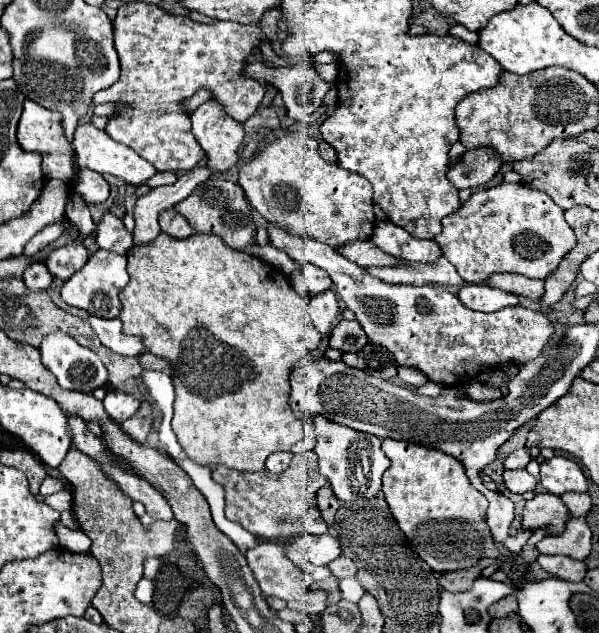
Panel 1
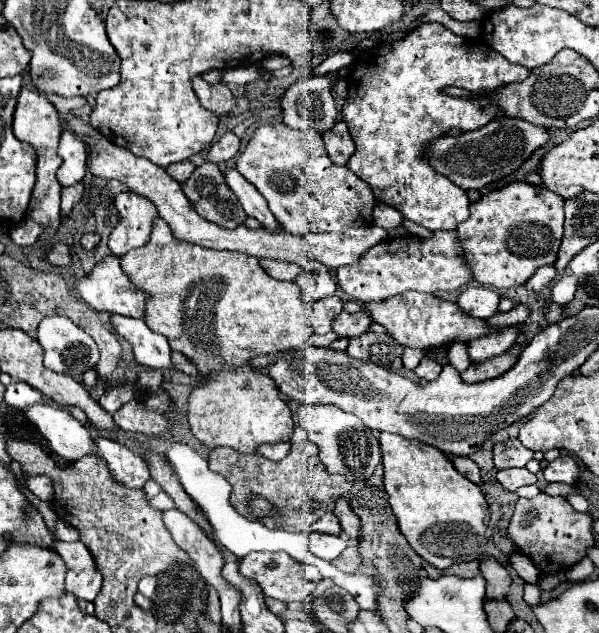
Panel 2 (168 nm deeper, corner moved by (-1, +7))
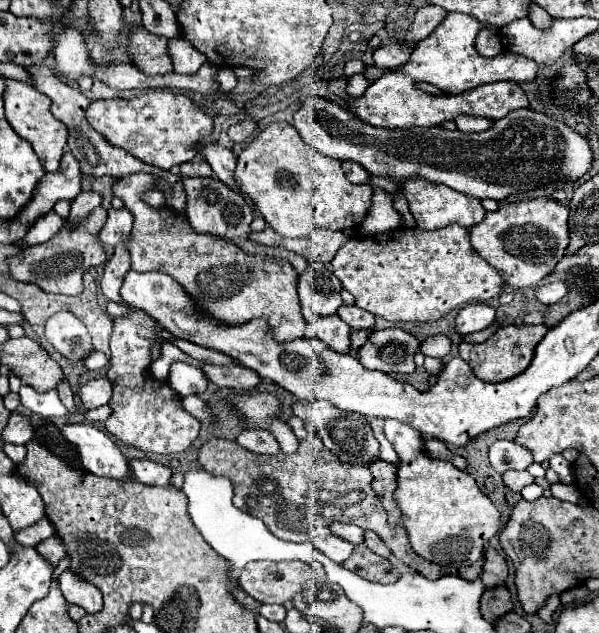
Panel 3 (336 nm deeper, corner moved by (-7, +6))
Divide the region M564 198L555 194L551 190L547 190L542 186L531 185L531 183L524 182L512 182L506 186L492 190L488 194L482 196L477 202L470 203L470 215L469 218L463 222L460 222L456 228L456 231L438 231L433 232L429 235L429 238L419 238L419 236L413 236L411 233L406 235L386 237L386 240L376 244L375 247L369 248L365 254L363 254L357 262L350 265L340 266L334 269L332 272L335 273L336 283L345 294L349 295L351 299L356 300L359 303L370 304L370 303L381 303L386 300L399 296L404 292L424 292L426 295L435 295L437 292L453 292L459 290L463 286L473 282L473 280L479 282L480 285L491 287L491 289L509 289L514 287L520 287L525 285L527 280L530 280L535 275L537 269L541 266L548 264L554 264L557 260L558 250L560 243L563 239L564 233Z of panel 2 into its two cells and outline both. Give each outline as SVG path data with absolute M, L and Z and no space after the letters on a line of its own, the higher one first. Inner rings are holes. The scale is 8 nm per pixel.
M512 182L470 203L469 218L456 228L474 280L491 289L525 285L541 266L557 260L564 233L564 198L542 186Z
M438 231L429 238L419 238L411 233L386 237L386 240L369 248L357 262L340 266L332 271L336 283L345 294L359 303L381 303L404 292L453 292L473 282L471 267L465 260L465 253L456 231Z

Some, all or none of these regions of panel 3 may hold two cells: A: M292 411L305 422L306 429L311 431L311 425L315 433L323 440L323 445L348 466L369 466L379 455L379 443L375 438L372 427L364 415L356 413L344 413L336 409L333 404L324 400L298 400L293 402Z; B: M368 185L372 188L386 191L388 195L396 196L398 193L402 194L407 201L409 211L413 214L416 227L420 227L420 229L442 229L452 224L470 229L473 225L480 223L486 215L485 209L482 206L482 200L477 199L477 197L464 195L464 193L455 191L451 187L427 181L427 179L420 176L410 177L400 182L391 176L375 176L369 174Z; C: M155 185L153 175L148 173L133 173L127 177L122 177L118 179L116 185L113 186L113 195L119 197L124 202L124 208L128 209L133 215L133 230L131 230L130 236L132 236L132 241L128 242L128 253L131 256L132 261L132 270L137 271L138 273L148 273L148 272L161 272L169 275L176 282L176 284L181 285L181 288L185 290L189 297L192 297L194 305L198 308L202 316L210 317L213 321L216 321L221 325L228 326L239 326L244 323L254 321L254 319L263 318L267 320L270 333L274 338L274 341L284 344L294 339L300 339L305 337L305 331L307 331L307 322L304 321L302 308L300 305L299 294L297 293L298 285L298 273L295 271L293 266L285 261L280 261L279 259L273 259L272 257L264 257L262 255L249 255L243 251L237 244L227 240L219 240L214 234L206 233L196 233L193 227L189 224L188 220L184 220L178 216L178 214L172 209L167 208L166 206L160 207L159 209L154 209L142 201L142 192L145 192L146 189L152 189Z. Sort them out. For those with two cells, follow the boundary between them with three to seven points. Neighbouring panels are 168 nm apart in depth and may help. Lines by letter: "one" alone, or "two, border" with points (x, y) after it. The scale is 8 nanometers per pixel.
A: one
B: one
C: one

